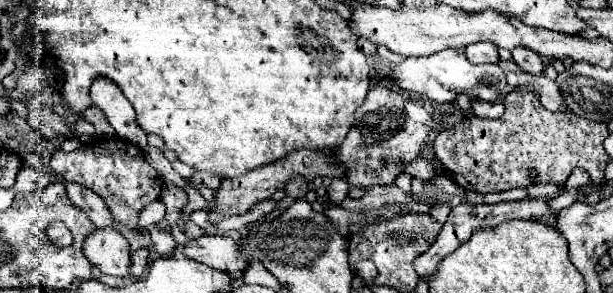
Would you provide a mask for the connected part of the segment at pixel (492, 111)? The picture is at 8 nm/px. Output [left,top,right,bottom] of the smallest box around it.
[471,99,504,119]

